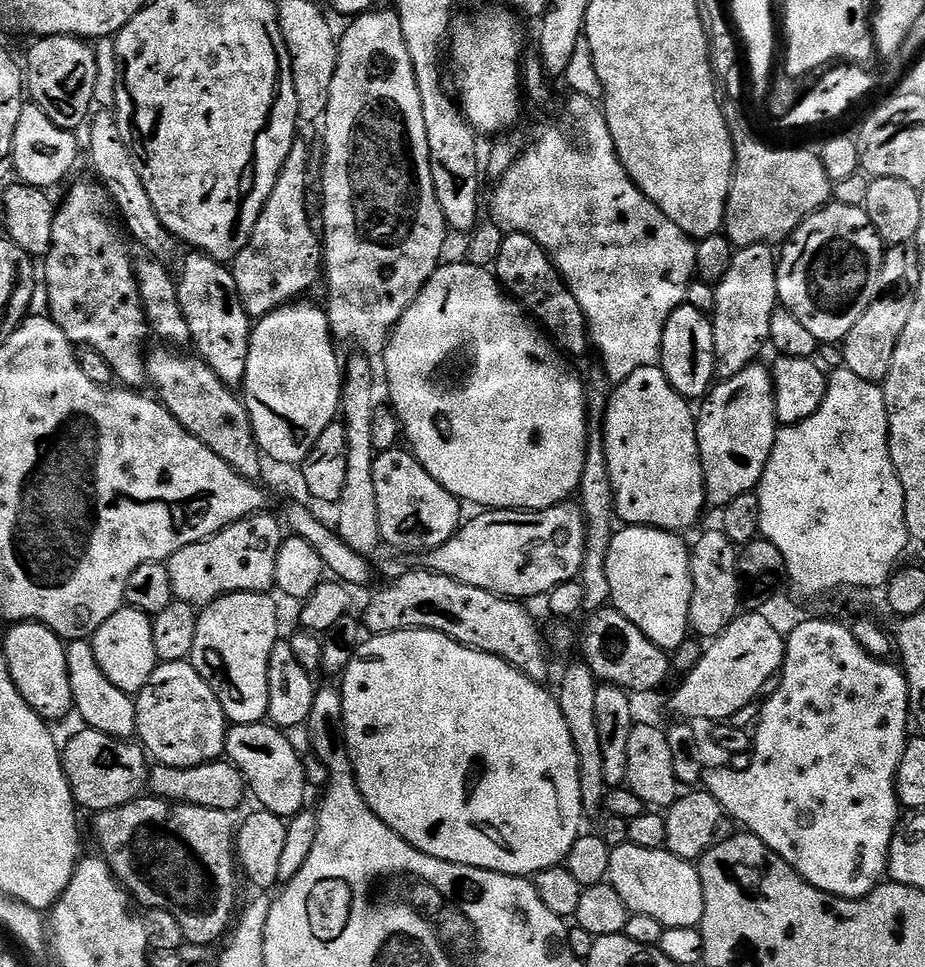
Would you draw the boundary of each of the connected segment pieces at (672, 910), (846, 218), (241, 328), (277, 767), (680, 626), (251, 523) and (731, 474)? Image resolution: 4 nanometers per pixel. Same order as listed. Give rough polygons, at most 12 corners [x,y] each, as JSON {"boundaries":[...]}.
{"boundaries":[[[667,848],[612,849],[607,883],[629,913],[699,928],[695,863]],[[829,203],[779,249],[779,303],[839,345],[880,292],[884,241]],[[195,250],[178,298],[195,355],[244,383],[253,321],[227,263]],[[268,722],[231,725],[227,759],[263,811],[310,795],[297,745]],[[624,526],[606,558],[610,604],[650,642],[690,636],[689,545]],[[247,516],[166,561],[172,595],[207,606],[273,591],[282,524]],[[754,363],[699,405],[706,500],[759,489],[778,421]]]}

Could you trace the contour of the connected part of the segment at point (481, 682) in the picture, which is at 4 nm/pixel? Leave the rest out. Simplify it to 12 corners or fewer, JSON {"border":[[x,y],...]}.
{"border":[[425,628],[342,674],[365,802],[531,878],[586,816],[559,699]]}

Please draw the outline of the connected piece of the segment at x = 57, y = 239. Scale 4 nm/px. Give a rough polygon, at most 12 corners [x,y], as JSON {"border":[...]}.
{"border":[[108,191],[59,201],[47,311],[121,385],[148,380],[150,325]]}

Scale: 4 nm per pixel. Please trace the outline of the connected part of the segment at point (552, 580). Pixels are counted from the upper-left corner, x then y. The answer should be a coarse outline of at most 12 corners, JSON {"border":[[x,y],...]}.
{"border":[[484,510],[433,572],[528,602],[577,579],[584,514]]}

